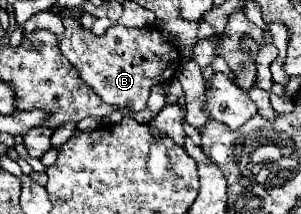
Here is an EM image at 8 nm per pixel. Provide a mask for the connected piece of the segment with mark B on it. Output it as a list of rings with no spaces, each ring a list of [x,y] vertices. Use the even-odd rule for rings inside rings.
[[[63,19],[65,33],[59,37],[59,49],[71,63],[75,63],[83,75],[83,81],[95,89],[95,93],[109,105],[117,105],[129,111],[143,111],[149,99],[151,87],[169,81],[179,63],[179,51],[165,43],[165,37],[155,27],[145,29],[109,29],[103,37],[91,35],[91,31],[79,25],[79,19]],[[79,49],[85,49],[79,59]],[[91,53],[91,61],[87,55]]]

